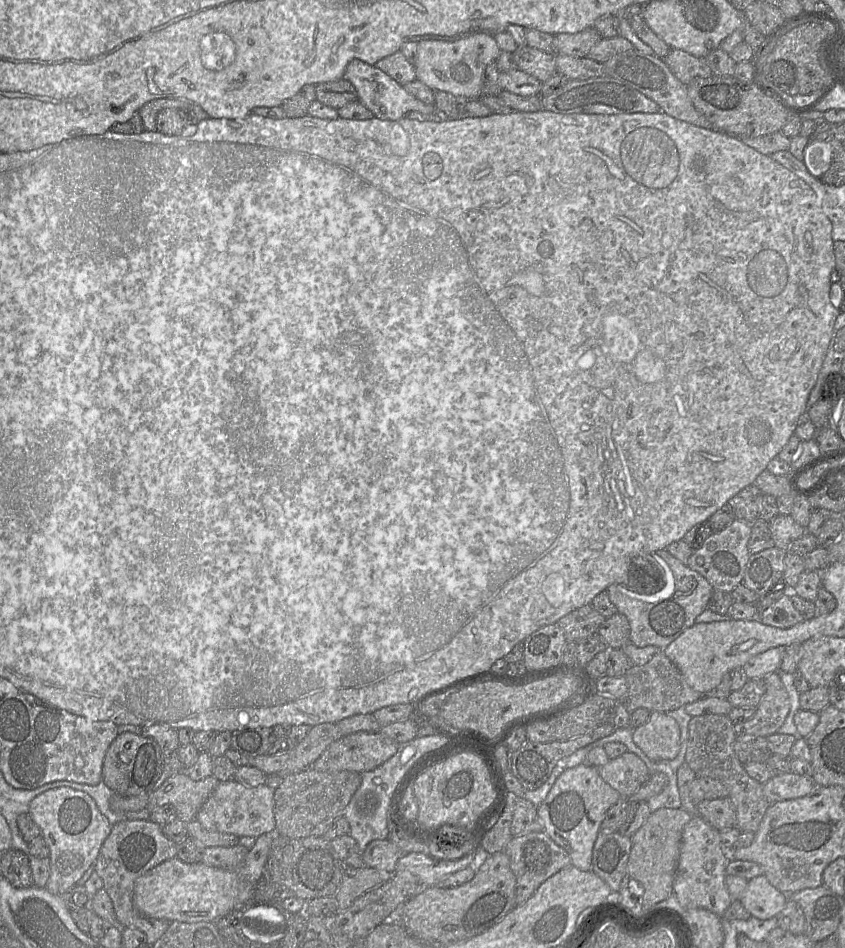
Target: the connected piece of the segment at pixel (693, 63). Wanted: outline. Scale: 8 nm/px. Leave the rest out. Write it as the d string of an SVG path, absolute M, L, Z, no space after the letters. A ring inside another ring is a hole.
M671 48L661 59L677 79L686 85L695 78L707 78L713 75L704 58L695 57L680 49Z

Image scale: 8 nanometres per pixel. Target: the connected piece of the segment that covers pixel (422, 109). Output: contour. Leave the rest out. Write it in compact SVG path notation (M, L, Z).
M351 60L345 69L344 77L356 88L357 100L366 106L376 118L398 120L408 116L408 113L411 112L434 114L434 105L426 104L417 99L387 73L363 60Z

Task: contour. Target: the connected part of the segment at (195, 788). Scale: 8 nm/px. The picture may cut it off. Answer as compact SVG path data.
M180 772L148 795L146 809L151 813L158 807L171 804L176 808L176 817L188 823L196 819L201 806L218 783L213 775L194 781L185 772Z

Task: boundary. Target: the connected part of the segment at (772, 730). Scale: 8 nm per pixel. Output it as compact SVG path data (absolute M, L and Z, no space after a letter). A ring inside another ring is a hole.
M781 671L769 674L764 681L765 694L754 716L745 722L734 724L736 736L768 737L778 733L779 728L784 724L790 712L791 703L782 681Z

